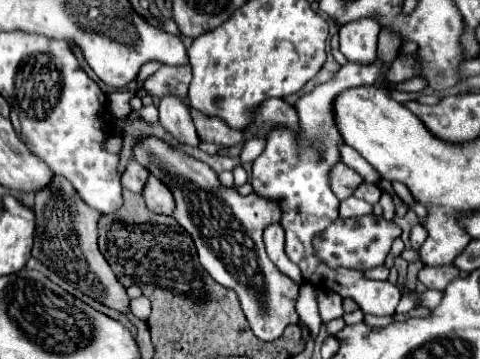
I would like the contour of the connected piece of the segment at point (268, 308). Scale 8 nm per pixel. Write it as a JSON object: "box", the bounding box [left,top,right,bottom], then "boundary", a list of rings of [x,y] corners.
{"box":[134,137,300,341],"boundary":[[[152,137],[138,143],[134,155],[140,165],[170,187],[176,199],[174,219],[192,235],[200,263],[212,279],[236,291],[254,335],[262,341],[274,341],[290,323],[298,323],[296,299],[300,287],[272,267],[262,243],[264,227],[280,221],[278,205],[256,193],[240,195],[234,187],[220,185],[218,175],[206,163],[168,147],[160,139]]]}

